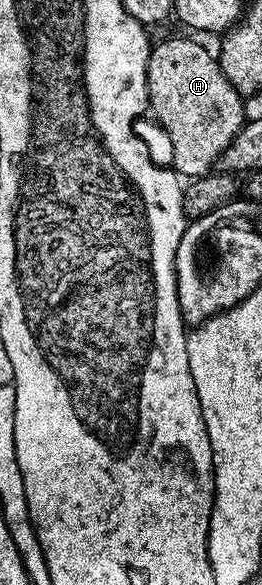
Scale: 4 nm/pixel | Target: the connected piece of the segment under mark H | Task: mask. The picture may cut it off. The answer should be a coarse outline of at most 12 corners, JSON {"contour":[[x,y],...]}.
{"contour":[[192,38],[148,55],[148,105],[175,169],[201,178],[245,99]]}

